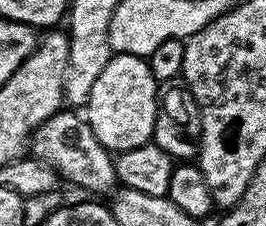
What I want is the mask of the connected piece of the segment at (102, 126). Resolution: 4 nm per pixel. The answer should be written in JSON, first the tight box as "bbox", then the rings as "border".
{"bbox":[86,54,158,154],"border":[[[113,54],[110,62],[106,62],[106,70],[102,70],[102,74],[98,74],[98,78],[94,81],[94,90],[90,90],[86,119],[90,130],[94,130],[94,138],[98,138],[98,142],[102,142],[102,146],[106,146],[109,152],[119,154],[126,150],[134,150],[152,140],[152,131],[156,125],[157,103],[158,81],[152,72],[151,63],[143,56]]]}

